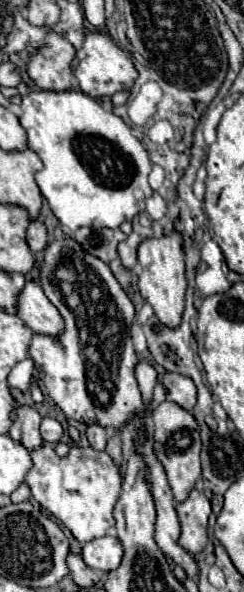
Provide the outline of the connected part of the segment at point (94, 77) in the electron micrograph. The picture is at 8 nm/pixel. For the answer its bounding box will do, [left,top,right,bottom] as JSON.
[73,32,139,98]

